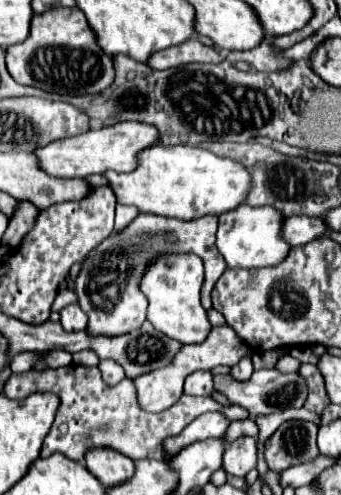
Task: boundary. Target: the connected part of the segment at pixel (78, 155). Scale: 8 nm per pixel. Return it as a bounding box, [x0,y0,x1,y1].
[36,122,160,178]

